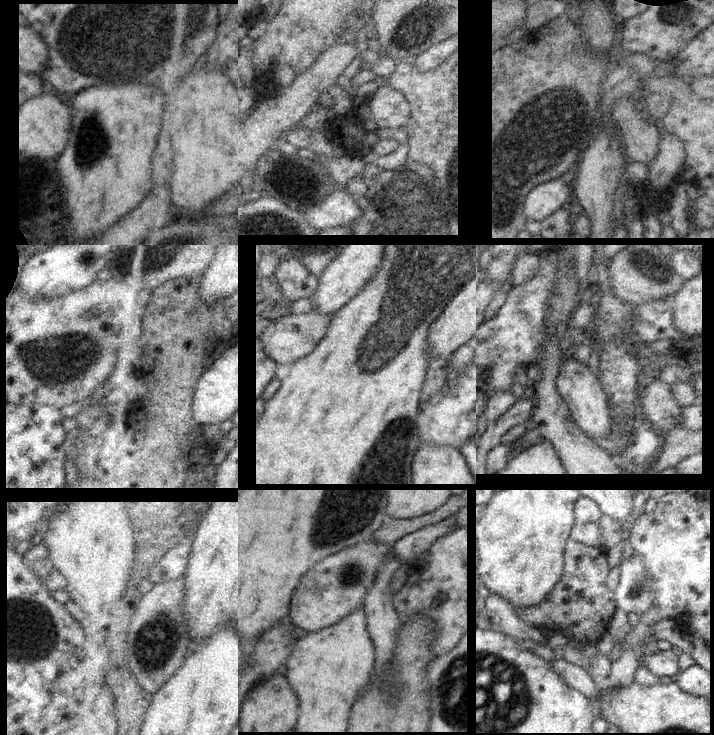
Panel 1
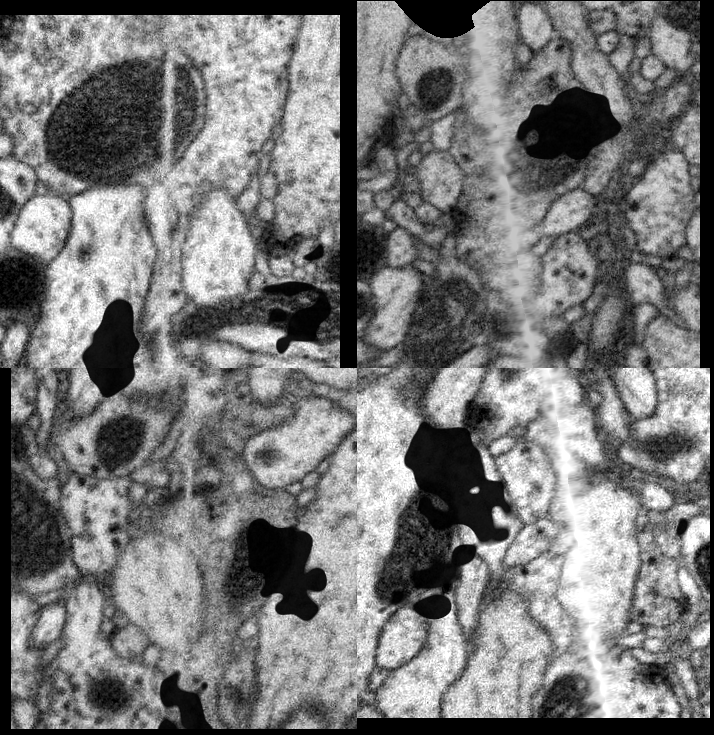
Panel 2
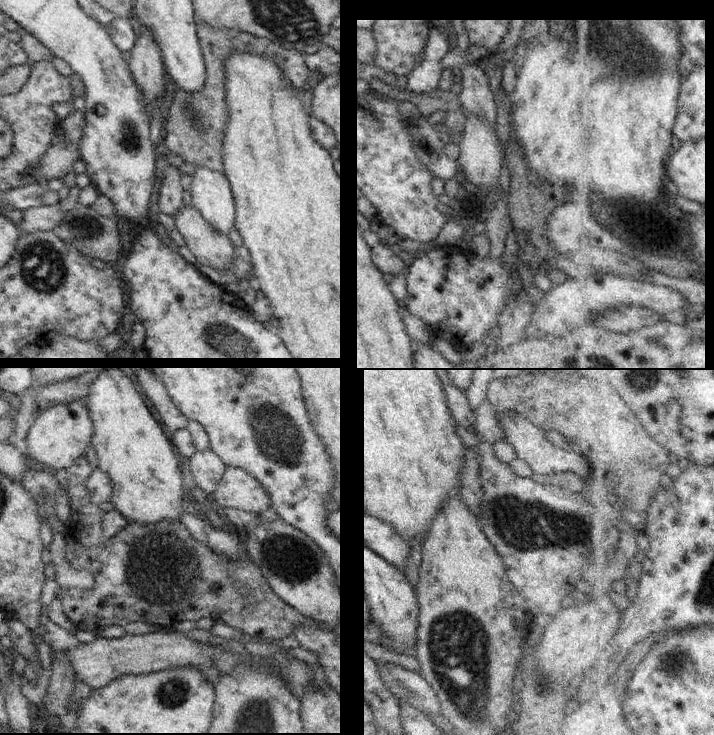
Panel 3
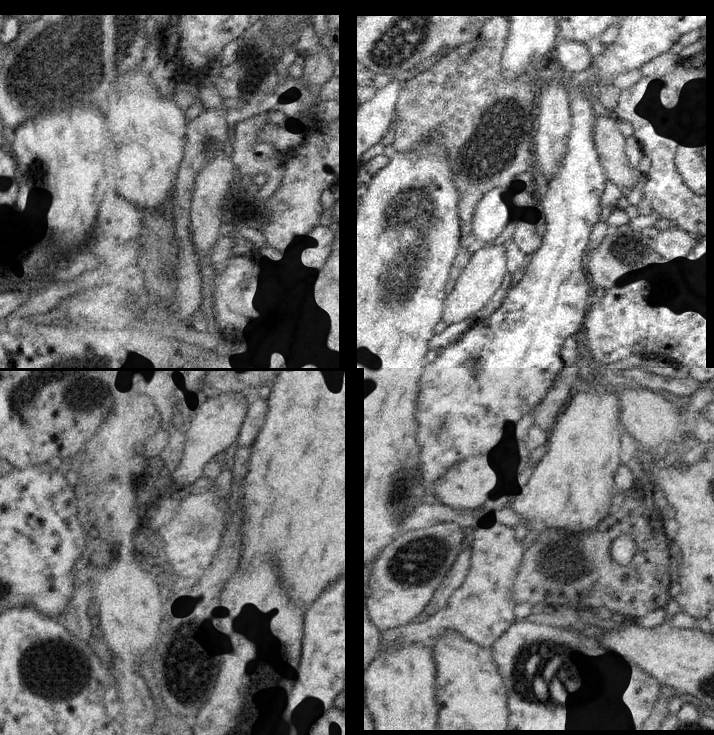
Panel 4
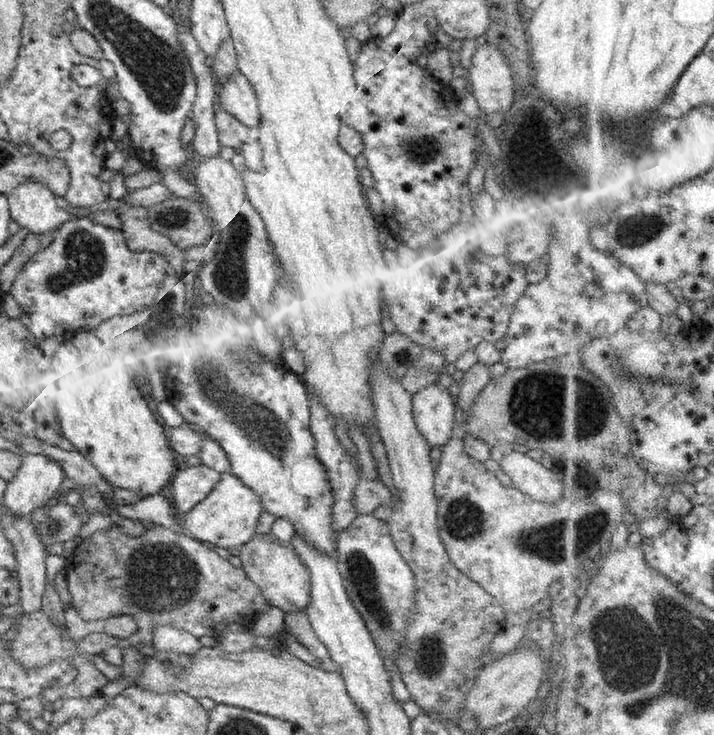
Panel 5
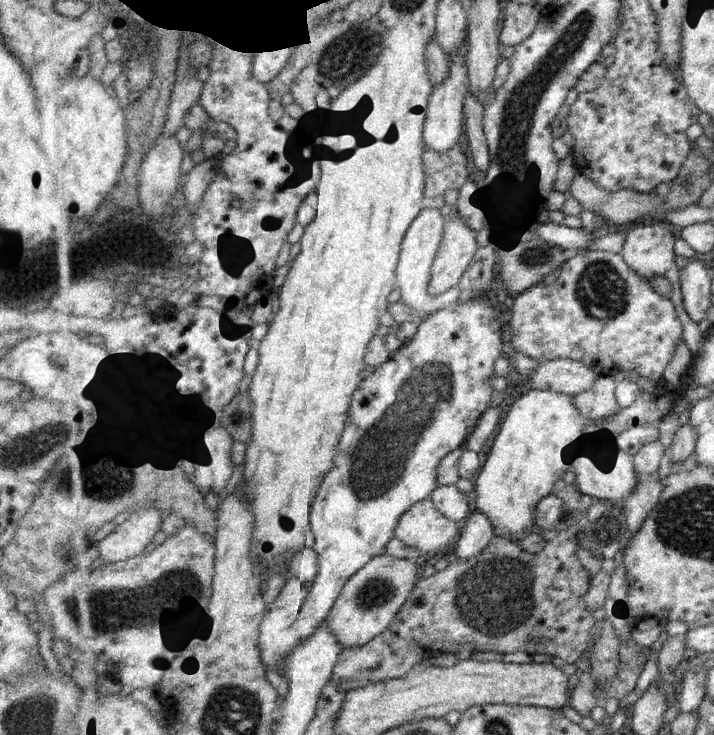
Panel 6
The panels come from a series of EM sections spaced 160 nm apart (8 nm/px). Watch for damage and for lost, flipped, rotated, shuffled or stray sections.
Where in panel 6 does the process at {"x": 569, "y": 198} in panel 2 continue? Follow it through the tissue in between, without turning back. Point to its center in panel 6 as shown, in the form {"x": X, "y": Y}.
{"x": 424, "y": 240}

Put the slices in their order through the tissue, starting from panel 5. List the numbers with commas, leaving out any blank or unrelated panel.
5, 6, 3, 4, 1, 2

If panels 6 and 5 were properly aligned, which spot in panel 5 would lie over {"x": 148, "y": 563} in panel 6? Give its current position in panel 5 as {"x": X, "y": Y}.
{"x": 502, "y": 496}

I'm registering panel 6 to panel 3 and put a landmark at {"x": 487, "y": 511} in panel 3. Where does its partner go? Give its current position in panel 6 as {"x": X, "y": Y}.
{"x": 194, "y": 587}

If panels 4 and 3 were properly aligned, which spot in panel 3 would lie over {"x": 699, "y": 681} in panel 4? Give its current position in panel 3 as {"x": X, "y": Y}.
{"x": 23, "y": 691}

